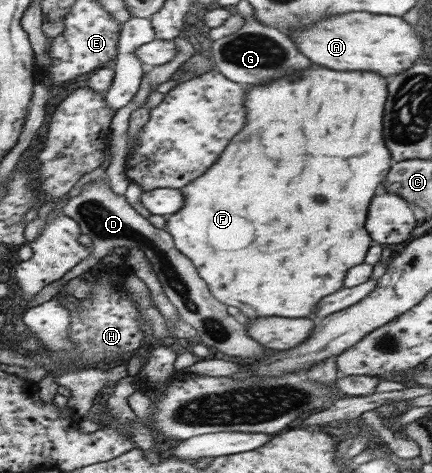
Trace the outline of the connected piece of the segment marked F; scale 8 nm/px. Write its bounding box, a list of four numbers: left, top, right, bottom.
[166,68,389,318]

